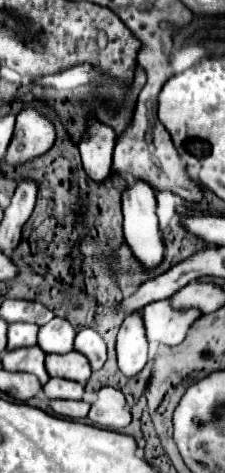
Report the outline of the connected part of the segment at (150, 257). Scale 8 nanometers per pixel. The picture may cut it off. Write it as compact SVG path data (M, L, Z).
M137 180L133 186L129 186L123 192L123 216L125 216L123 234L125 234L125 242L145 270L157 268L165 256L165 246L163 246L161 232L159 232L155 208L157 208L157 200L155 200L155 192L151 190L149 184L143 184L141 180Z

